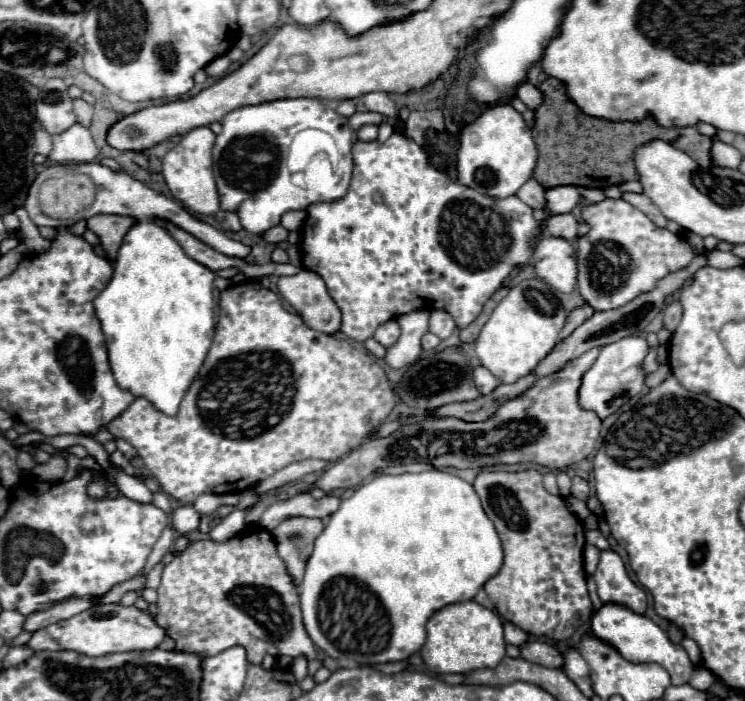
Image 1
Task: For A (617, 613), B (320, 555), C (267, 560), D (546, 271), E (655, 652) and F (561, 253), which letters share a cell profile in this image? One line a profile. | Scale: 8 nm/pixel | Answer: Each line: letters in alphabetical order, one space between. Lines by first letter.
A E
B
C
D F

